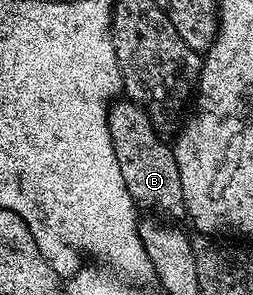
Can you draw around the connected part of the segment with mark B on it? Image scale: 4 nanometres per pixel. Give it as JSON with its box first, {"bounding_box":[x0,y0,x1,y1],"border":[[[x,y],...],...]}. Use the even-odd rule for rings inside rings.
{"bounding_box":[108,100,186,220],"border":[[[116,100],[108,107],[108,127],[114,156],[118,156],[118,168],[122,168],[122,180],[126,180],[126,188],[137,207],[144,209],[145,206],[148,212],[168,220],[183,219],[186,211],[182,180],[178,176],[178,160],[172,146],[164,143],[167,141],[150,124],[150,116],[146,116],[146,112],[134,101]]]}

